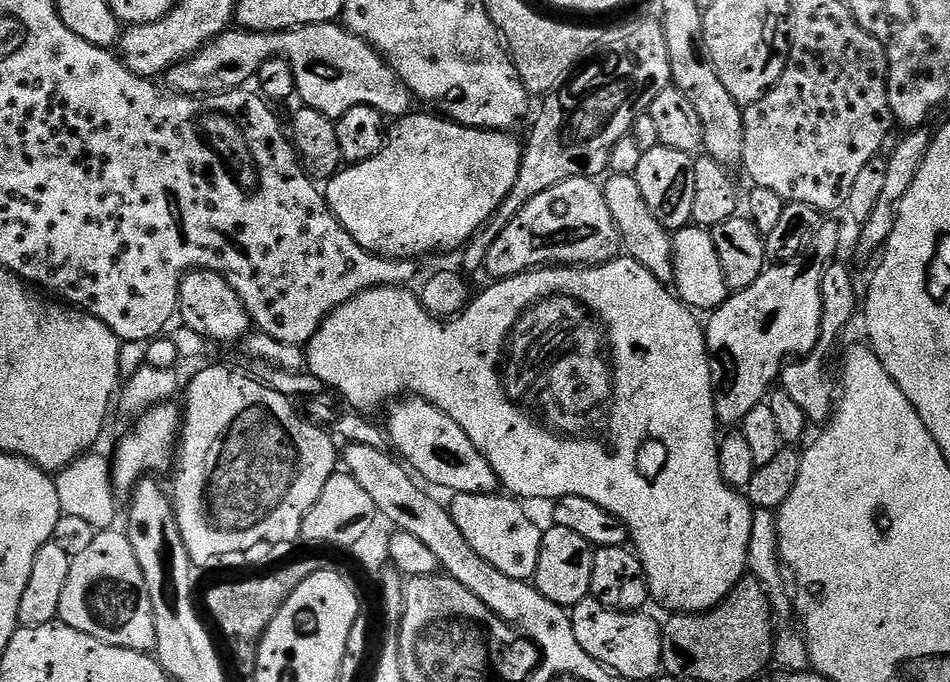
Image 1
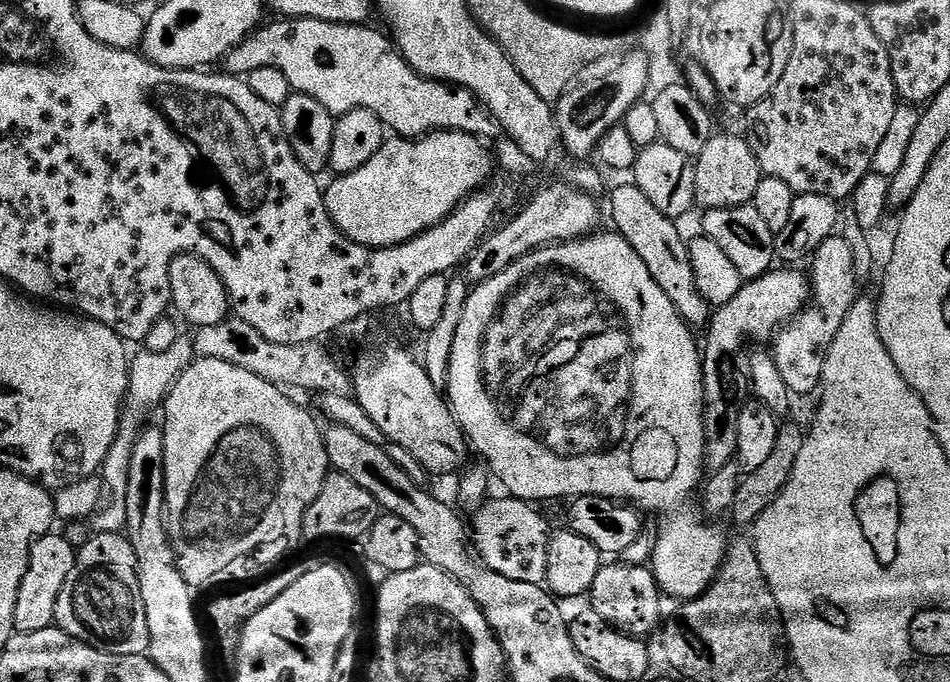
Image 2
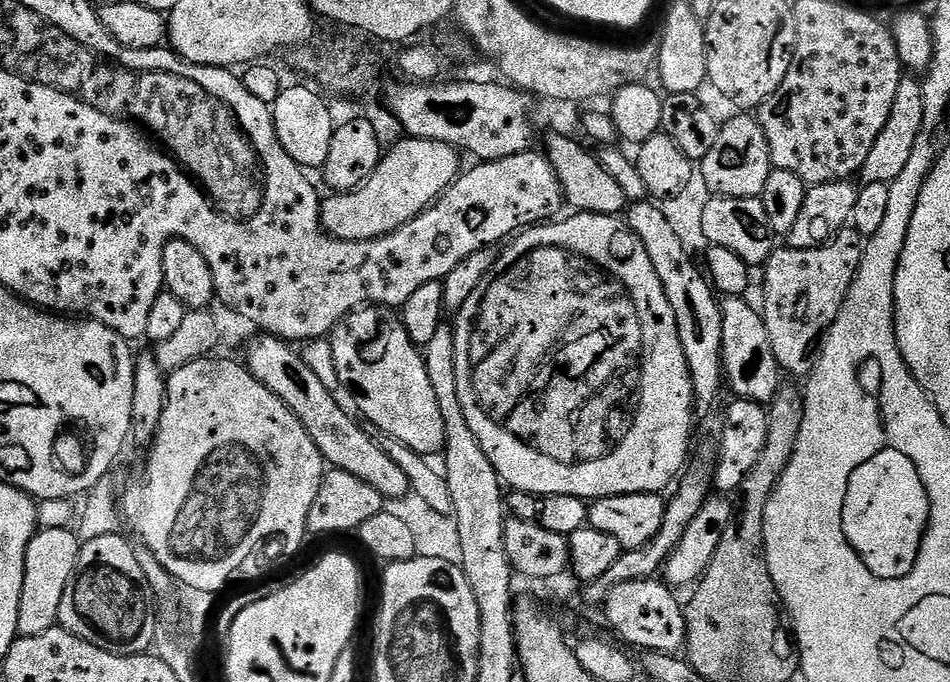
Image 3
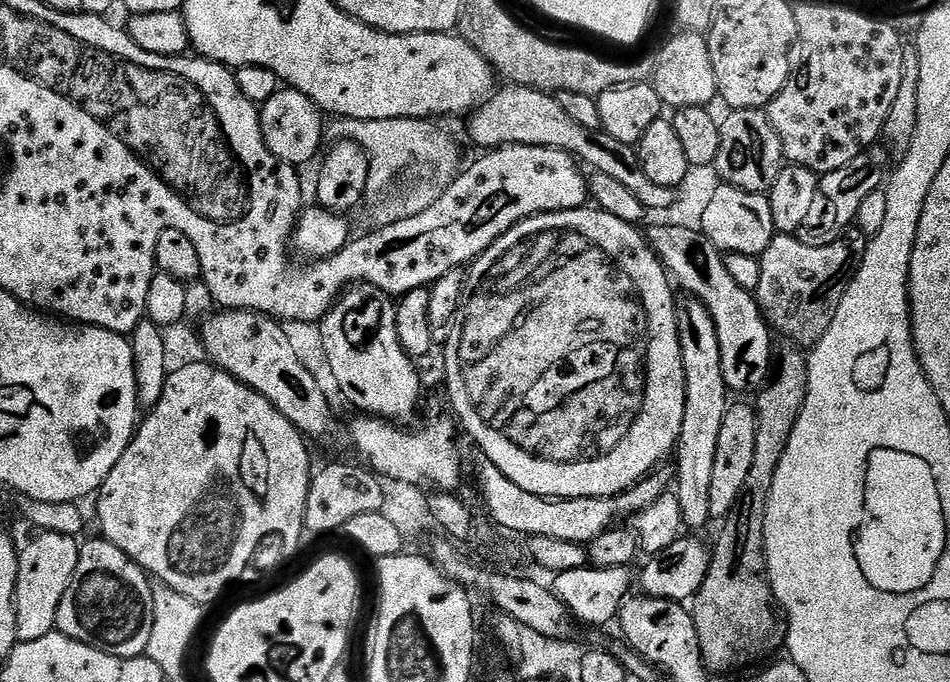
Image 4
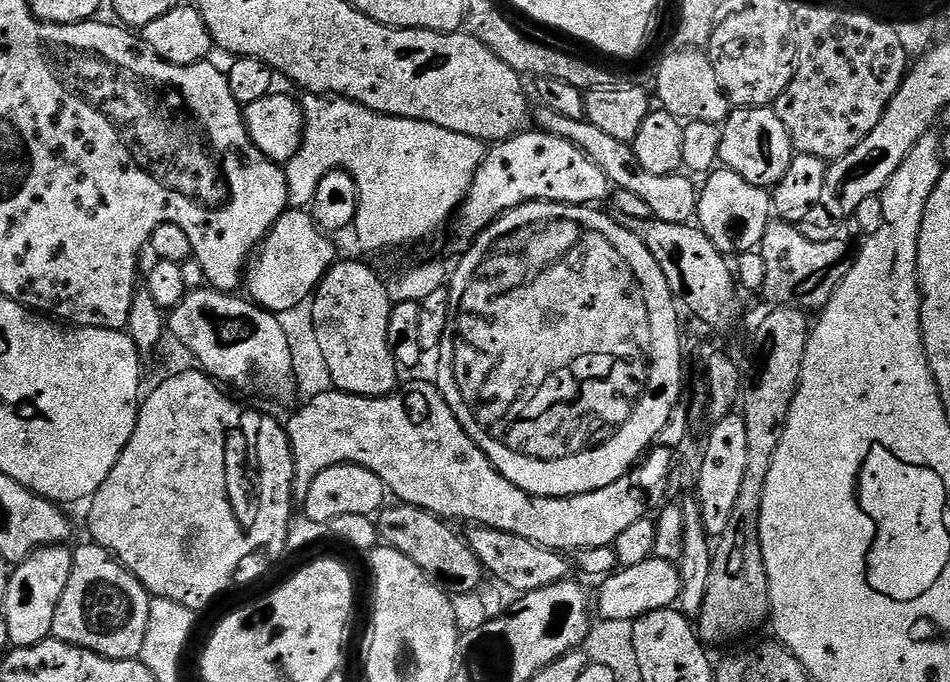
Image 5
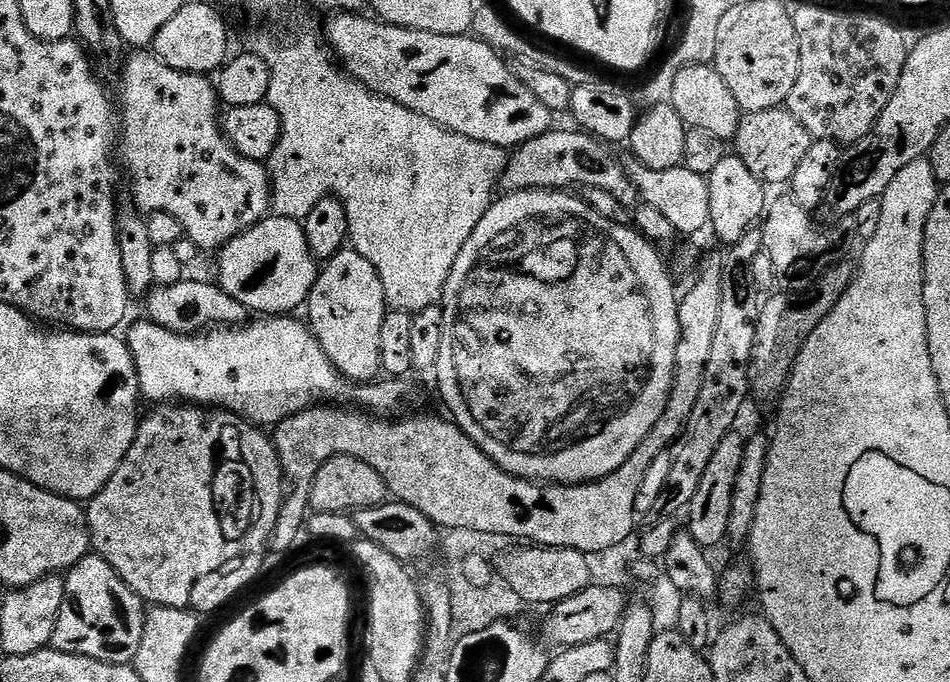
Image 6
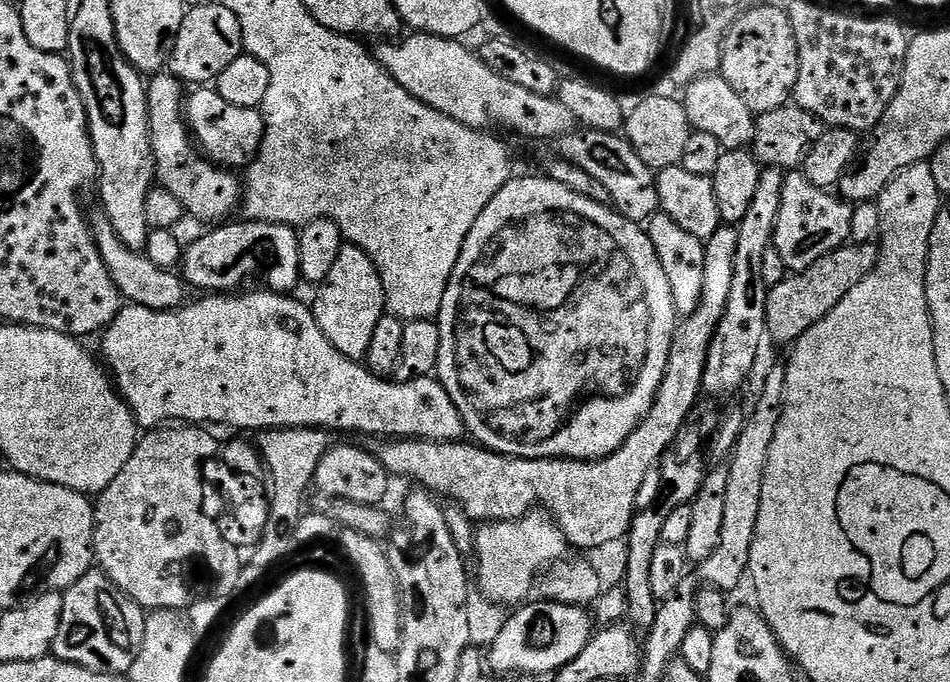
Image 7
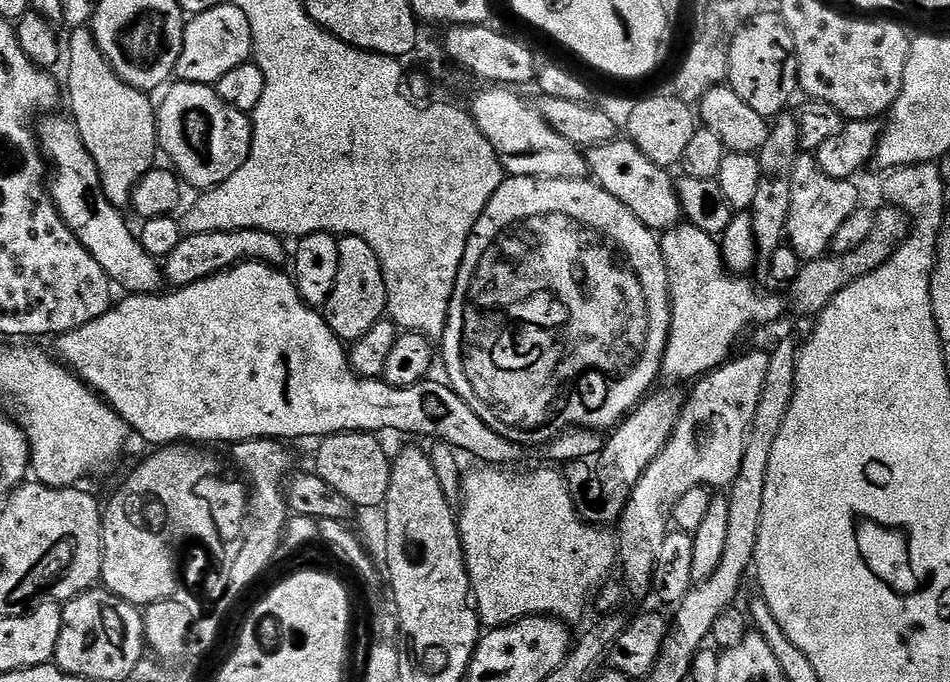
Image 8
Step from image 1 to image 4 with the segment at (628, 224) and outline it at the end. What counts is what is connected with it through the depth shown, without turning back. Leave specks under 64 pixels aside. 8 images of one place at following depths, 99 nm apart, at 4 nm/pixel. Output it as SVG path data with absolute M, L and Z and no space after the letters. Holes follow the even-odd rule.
M687 294L681 295L676 301L676 325L682 350L686 406L682 414L682 430L678 434L674 449L674 491L678 506L682 506L684 528L700 530L696 528L706 527L713 519L710 514L710 477L714 475L714 453L718 450L722 418L726 418L726 410L730 407L730 389L723 382L714 320L703 302Z

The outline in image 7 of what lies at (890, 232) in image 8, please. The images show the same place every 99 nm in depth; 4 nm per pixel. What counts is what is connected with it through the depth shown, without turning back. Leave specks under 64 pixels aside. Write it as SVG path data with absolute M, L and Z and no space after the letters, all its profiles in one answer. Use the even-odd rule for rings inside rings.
M851 242L842 248L836 248L830 254L818 258L814 266L795 274L785 275L778 286L769 288L768 301L766 302L766 322L768 323L767 335L773 336L780 344L795 345L806 330L810 330L822 318L866 278L876 268L876 263L880 257L879 247L875 243L870 244L853 244Z

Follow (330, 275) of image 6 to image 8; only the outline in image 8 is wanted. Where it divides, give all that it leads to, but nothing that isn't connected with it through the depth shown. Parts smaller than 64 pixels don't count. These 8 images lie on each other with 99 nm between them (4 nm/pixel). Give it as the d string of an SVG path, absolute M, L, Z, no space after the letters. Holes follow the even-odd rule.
M341 236L339 241L338 278L328 296L328 303L322 309L322 315L330 330L334 330L340 340L354 342L362 338L362 334L366 334L374 322L385 319L388 295L378 254L374 254L374 250L370 250L362 238Z

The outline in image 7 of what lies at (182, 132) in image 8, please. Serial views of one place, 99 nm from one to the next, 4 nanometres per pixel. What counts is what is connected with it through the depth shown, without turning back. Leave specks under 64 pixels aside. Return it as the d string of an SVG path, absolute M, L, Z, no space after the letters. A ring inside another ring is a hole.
M200 86L196 92L187 97L186 100L186 119L188 127L194 137L195 143L201 152L212 161L219 164L221 168L229 170L244 170L256 159L260 152L260 144L264 140L264 113L260 108L243 108L242 106L230 106L217 94L215 87Z

